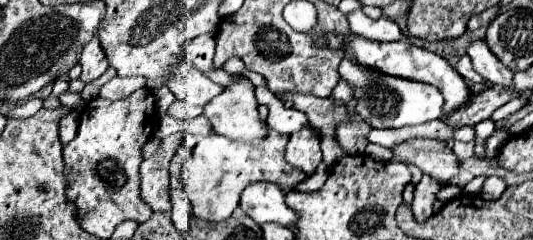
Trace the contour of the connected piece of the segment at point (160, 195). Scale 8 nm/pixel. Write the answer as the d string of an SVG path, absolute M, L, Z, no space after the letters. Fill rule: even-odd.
M172 134L163 139L161 147L151 159L141 163L141 199L153 213L169 211L169 161L175 155L183 135Z

